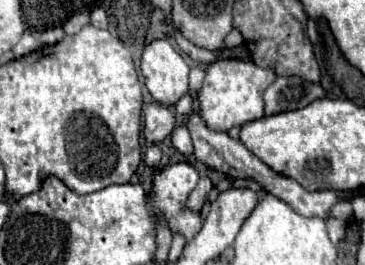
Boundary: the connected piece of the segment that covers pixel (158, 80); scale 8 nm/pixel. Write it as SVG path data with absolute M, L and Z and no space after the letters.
M152 40L142 50L140 70L146 78L146 88L160 104L176 104L182 94L188 92L186 60L172 48L168 40Z

